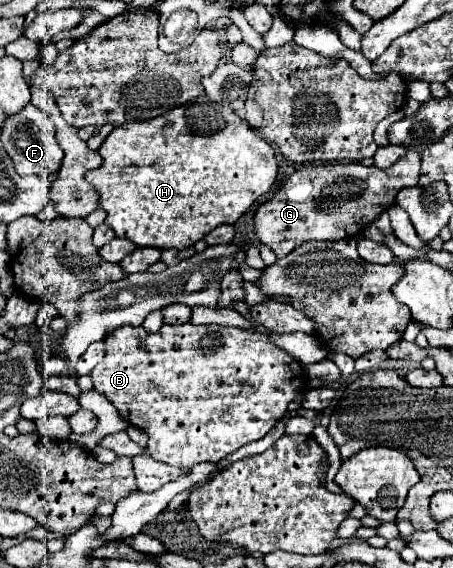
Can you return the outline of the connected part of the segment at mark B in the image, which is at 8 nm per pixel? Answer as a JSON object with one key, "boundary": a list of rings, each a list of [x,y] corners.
{"boundary":[[[163,324],[161,330],[155,334],[145,332],[143,326],[139,326],[139,328],[123,326],[105,338],[105,358],[103,358],[103,362],[99,362],[93,368],[91,378],[93,378],[95,390],[101,392],[117,408],[117,412],[121,414],[121,418],[127,424],[137,426],[137,428],[147,432],[147,436],[149,436],[147,454],[151,454],[159,462],[165,462],[171,466],[187,466],[187,468],[201,464],[201,462],[219,462],[221,458],[235,452],[237,448],[241,448],[253,440],[263,438],[281,420],[281,416],[287,412],[287,404],[293,400],[295,390],[299,390],[307,384],[307,378],[305,378],[301,364],[293,356],[283,352],[281,348],[273,346],[269,336],[265,336],[261,332],[249,332],[243,328],[231,328],[231,326],[219,326],[219,324],[209,324],[209,326],[193,326],[193,324],[169,326],[169,324]]]}

